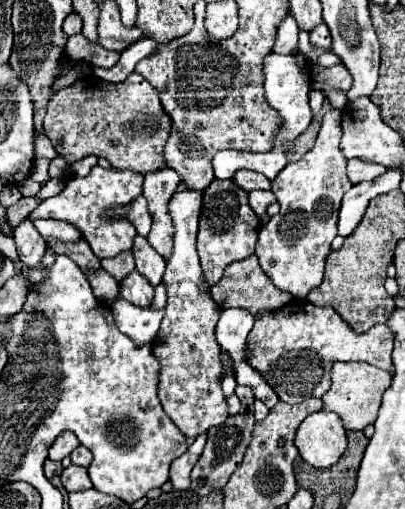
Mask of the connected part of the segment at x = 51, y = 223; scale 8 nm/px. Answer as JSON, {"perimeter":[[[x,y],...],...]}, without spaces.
{"perimeter":[[[35,220],[33,224],[39,230],[39,234],[45,238],[47,250],[51,250],[49,246],[51,242],[77,242],[83,238],[81,230],[77,230],[65,220]]]}

